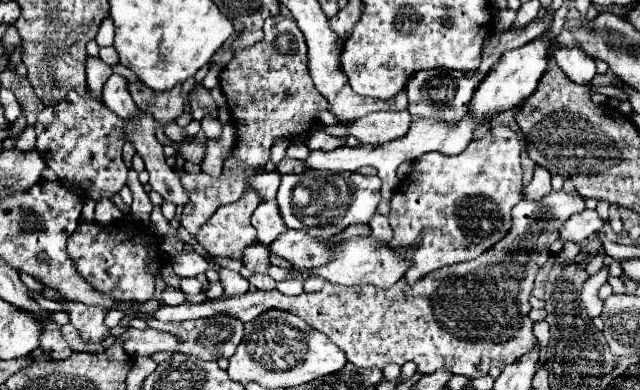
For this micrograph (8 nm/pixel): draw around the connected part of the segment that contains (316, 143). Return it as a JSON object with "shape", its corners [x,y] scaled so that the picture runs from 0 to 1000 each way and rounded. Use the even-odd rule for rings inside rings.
{"shape":[[[497,331],[497,336],[488,336],[481,346],[481,356],[475,362],[475,372],[484,387],[491,387],[491,382],[525,382],[525,377],[534,372],[534,356],[531,351],[519,351],[519,346],[506,341],[503,331]]]}

